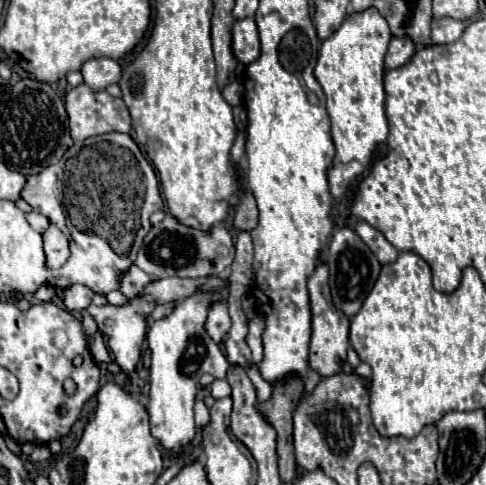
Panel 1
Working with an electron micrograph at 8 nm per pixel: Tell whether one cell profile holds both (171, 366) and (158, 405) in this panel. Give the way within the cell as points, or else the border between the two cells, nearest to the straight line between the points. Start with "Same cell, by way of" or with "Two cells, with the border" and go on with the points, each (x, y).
Same cell, by way of (167, 387)

